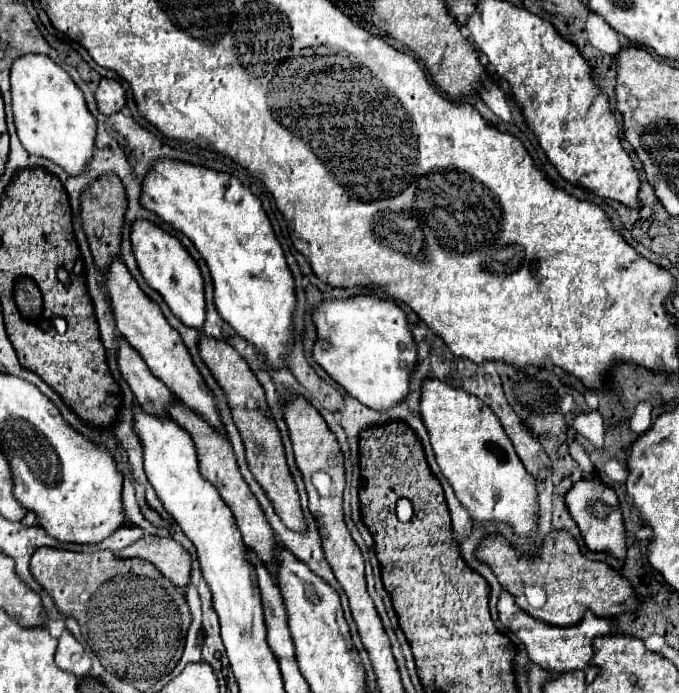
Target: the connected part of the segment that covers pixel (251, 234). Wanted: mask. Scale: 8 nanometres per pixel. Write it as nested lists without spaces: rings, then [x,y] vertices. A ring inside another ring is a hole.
[[[161,157],[151,165],[147,177],[143,179],[141,203],[145,209],[155,211],[163,221],[171,223],[177,231],[185,233],[193,241],[195,249],[201,253],[211,271],[215,289],[213,301],[219,315],[223,315],[223,319],[227,319],[227,323],[235,327],[237,335],[263,351],[267,363],[271,363],[273,367],[287,367],[283,355],[289,351],[293,341],[295,281],[287,267],[283,249],[275,239],[271,223],[261,207],[261,201],[249,191],[249,187],[245,187],[233,175],[207,169],[203,165]]]

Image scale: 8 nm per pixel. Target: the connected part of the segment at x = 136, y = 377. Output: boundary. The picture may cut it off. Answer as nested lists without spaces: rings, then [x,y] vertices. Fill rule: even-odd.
[[[119,341],[117,345],[117,363],[123,379],[129,383],[139,405],[145,411],[167,415],[167,403],[171,403],[173,393],[149,371],[141,355],[127,341]]]

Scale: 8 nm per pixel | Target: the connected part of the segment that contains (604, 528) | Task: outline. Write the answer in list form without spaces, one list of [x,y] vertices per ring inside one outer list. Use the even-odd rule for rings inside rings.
[[[595,477],[579,479],[567,491],[565,505],[567,505],[569,515],[577,523],[577,527],[581,531],[581,537],[583,537],[589,551],[605,551],[605,553],[611,553],[619,559],[625,557],[625,553],[627,553],[627,543],[625,543],[627,535],[625,535],[625,527],[623,527],[623,517],[619,513],[619,501],[617,501],[617,495],[615,495],[613,489],[609,489],[607,485],[603,485]]]

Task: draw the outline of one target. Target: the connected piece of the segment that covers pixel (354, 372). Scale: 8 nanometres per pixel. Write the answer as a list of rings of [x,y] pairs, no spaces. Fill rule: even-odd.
[[[363,293],[347,299],[323,299],[311,313],[317,341],[313,345],[313,359],[327,371],[327,375],[337,381],[351,397],[359,399],[363,405],[379,411],[389,411],[395,403],[407,395],[409,375],[415,367],[415,341],[405,319],[405,313],[387,299]]]

